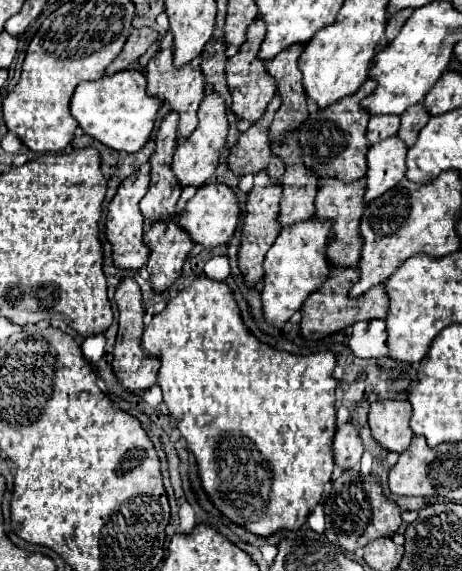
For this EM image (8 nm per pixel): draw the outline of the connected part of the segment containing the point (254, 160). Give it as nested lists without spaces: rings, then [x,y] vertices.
[[[280,94],[272,98],[268,104],[264,116],[250,126],[250,130],[242,132],[236,146],[230,150],[228,156],[228,166],[234,174],[244,176],[244,174],[256,174],[260,170],[268,170],[272,178],[280,178],[284,174],[284,162],[274,156],[270,148],[270,124],[276,114],[276,110],[282,106]]]

